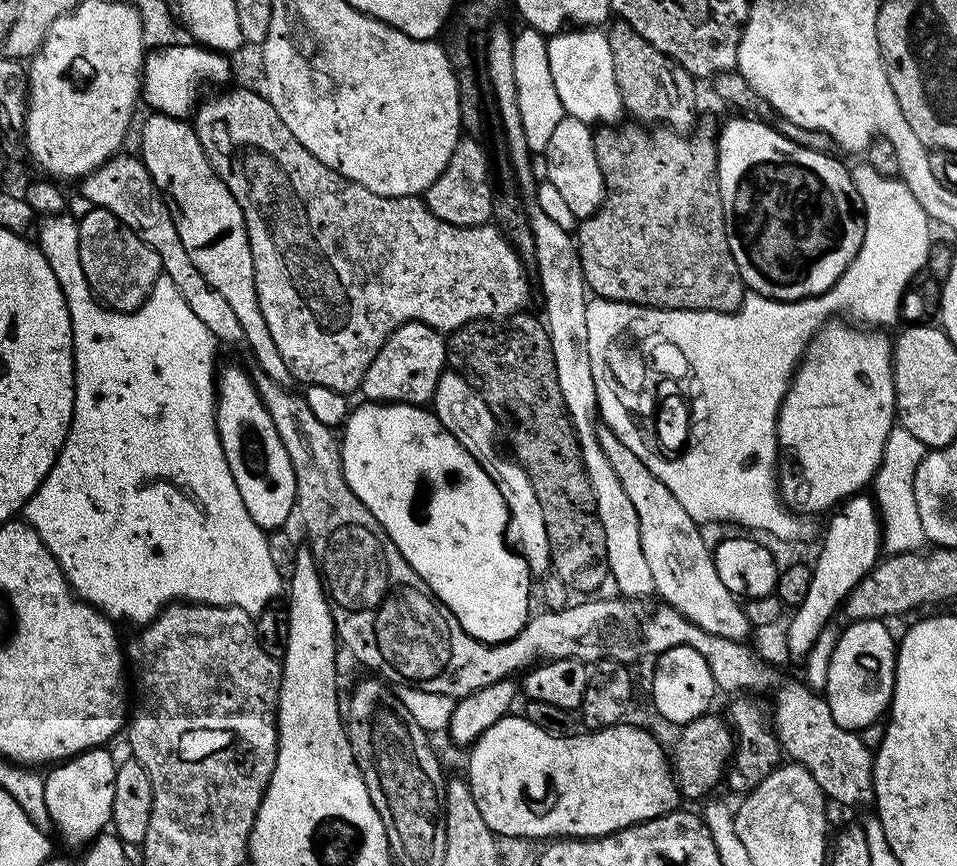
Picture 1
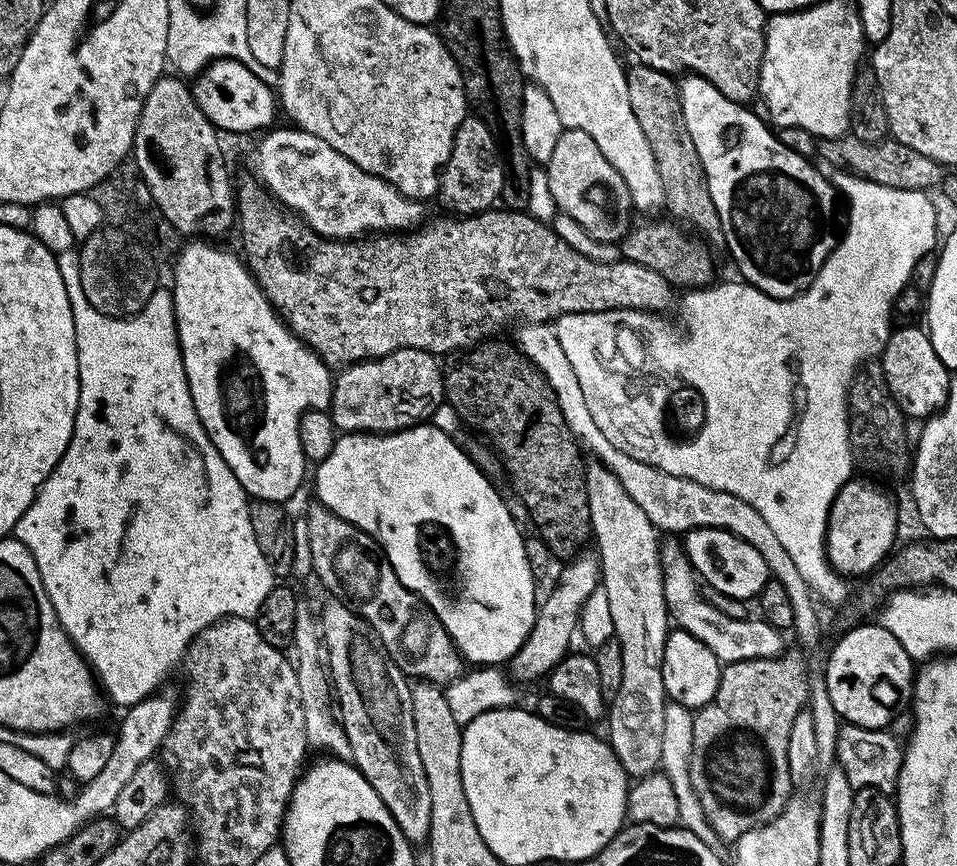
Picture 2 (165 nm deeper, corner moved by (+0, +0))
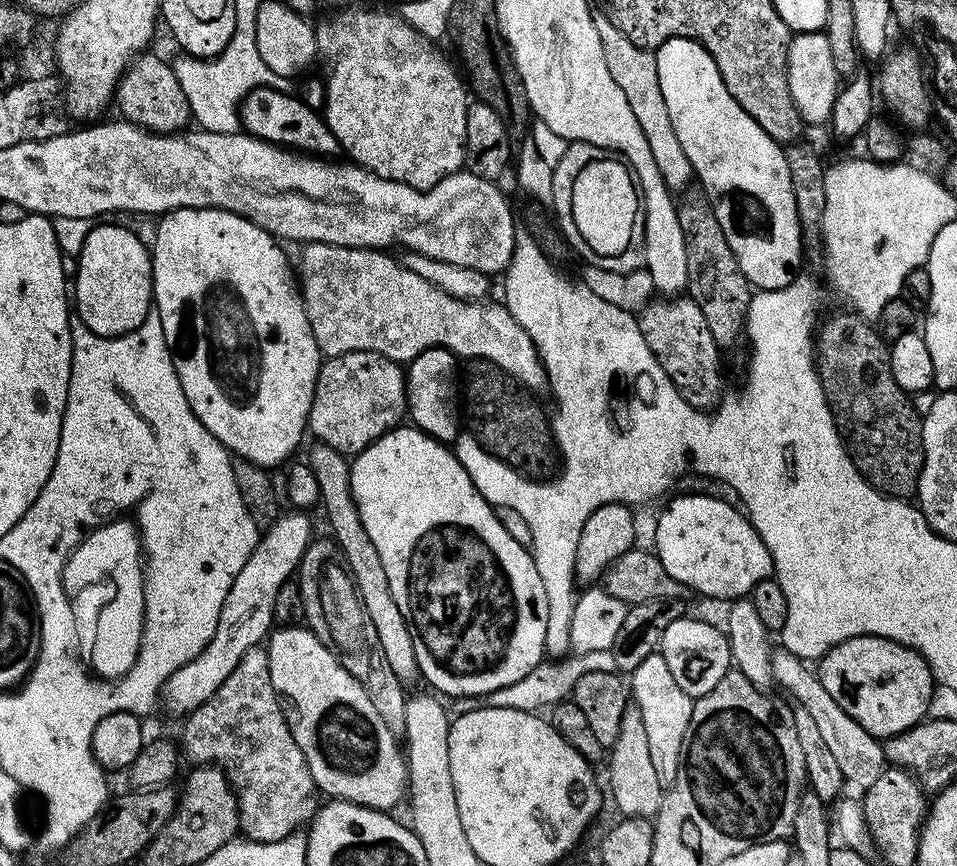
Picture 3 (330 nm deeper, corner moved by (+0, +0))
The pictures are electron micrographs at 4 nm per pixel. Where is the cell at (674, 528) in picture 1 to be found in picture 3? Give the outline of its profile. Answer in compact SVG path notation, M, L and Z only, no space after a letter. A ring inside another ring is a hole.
M783 650L773 651L772 654L772 678L777 685L781 684L790 695L793 696L796 704L806 706L814 717L814 723L821 732L822 742L830 749L830 755L838 762L838 770L842 770L845 781L849 785L853 784L857 790L863 790L874 786L874 781L884 773L886 761L884 758L883 743L877 737L870 735L854 718L848 714L835 702L834 698L826 691L826 686L822 686L819 675L812 672L807 663L799 660L794 654Z

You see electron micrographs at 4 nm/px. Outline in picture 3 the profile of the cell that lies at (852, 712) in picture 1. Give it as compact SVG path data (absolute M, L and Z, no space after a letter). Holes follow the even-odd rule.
M881 636L850 638L820 657L818 675L838 706L877 738L897 736L929 715L934 689L930 666L913 648L893 640Z

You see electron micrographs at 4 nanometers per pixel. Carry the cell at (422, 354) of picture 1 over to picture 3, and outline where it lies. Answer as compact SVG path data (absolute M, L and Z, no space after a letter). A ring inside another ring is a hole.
M377 352L329 356L316 379L307 431L313 432L319 443L352 458L397 427L405 419L407 406L406 372L397 361Z

